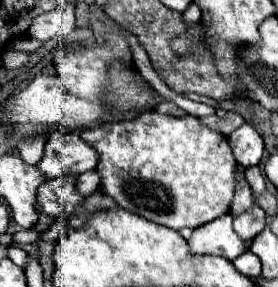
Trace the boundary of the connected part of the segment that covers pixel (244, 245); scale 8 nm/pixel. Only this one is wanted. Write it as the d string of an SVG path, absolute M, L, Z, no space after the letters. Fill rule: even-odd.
M225 214L223 218L215 218L213 222L195 228L189 246L195 254L215 254L235 260L239 254L247 252L249 242L233 230L233 216Z

